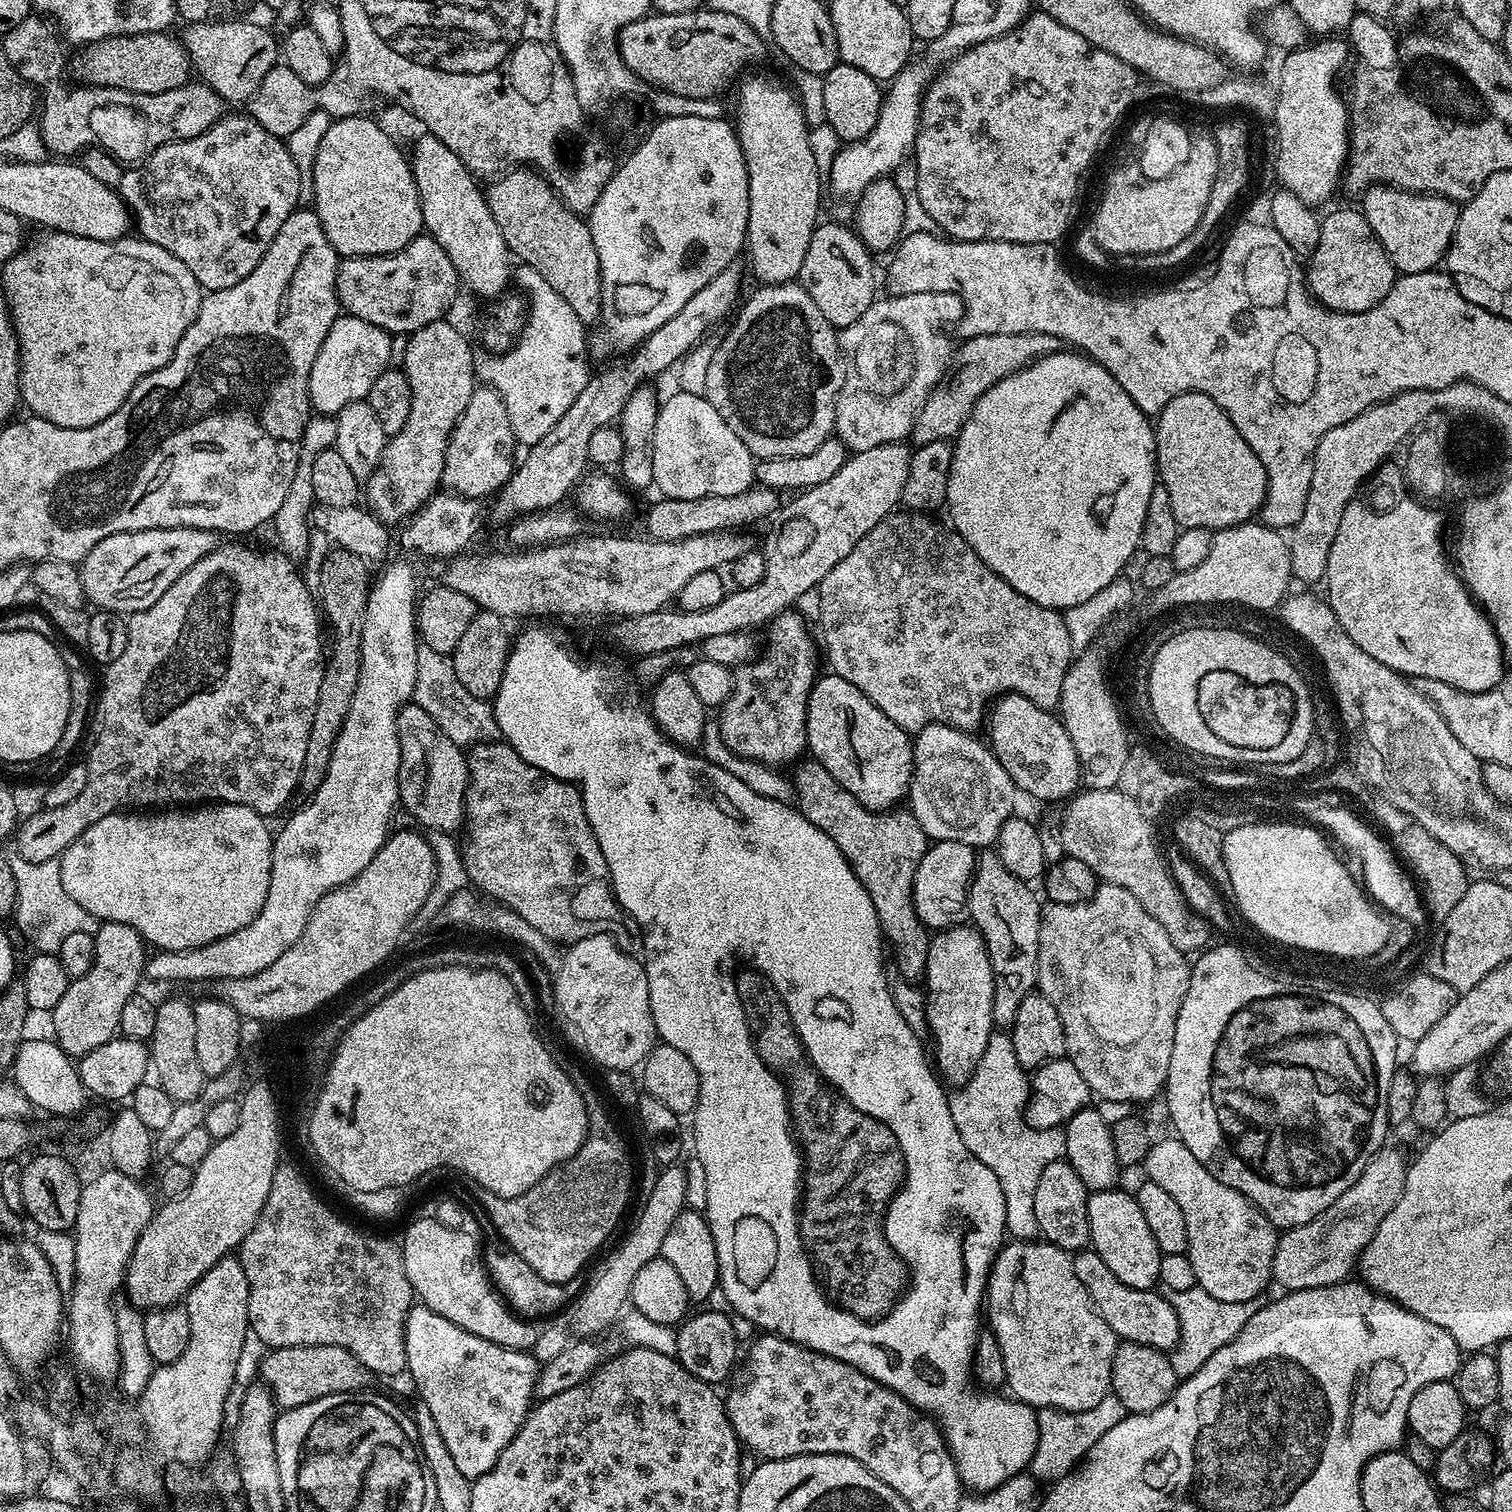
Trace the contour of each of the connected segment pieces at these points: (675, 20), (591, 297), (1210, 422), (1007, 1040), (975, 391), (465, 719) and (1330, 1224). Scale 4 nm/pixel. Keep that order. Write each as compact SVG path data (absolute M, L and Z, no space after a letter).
M700 6L696 11L686 14L647 14L620 29L618 37L622 62L633 72L637 81L644 83L645 80L661 92L702 99L720 94L718 92L732 79L735 81L755 56L763 54L764 44L760 40L763 40L761 33L742 22L742 18L734 18L734 14L722 14L720 10L707 6Z
M524 166L513 168L516 169L505 176L497 175L497 180L486 188L490 214L494 214L494 222L498 222L502 238L506 238L508 251L520 264L533 267L566 300L578 318L585 325L592 326L600 320L600 263L598 252L594 250L594 238L590 238L587 219L571 212L539 171Z
M1187 392L1178 394L1155 417L1156 434L1156 471L1159 483L1166 486L1166 494L1170 494L1170 506L1174 509L1174 518L1181 529L1206 528L1219 530L1247 524L1252 516L1264 506L1264 495L1268 493L1268 479L1262 462L1258 462L1258 454L1246 446L1246 438L1238 434L1234 422L1214 402L1214 398L1206 398L1206 394Z
M993 1031L972 1076L959 1085L957 1092L960 1093L948 1101L954 1126L958 1126L962 1142L966 1142L966 1150L970 1150L978 1162L990 1166L1002 1185L1007 1235L1020 1242L1035 1241L1040 1236L1040 1227L1038 1218L1034 1218L1034 1190L1042 1170L1046 1170L1050 1162L1065 1159L1066 1134L1063 1127L1032 1128L1025 1119L1030 1080L1018 1062L1018 1054L1014 1054L1014 1042L1007 1031Z
M1037 332L969 336L963 343L964 345L961 348L959 345L958 351L954 356L955 363L957 365L960 363L960 369L956 372L956 388L941 386L935 388L928 395L928 400L924 403L924 409L916 416L916 421L910 433L910 440L913 445L919 446L926 442L938 442L939 440L951 441L966 422L966 418L972 413L972 408L978 402L978 398L982 398L982 394L986 394L986 390L990 390L990 386L994 386L1002 378L1014 374L1019 368L1024 368L1032 363L1033 360L1039 360L1041 356L1049 356L1059 352L1062 348L1062 342L1058 338L1054 338L1054 334L1038 334Z
M425 644L418 647L414 703L422 710L426 710L430 718L434 718L438 730L442 730L446 738L461 746L475 746L481 742L491 741L497 735L491 703L482 698L474 698L474 694L470 694L470 690L466 690L462 682L458 682L458 674L454 674L451 655L438 654L438 650L430 650L430 646Z
M1379 1148L1374 1158L1366 1162L1364 1173L1342 1198L1318 1214L1318 1218L1279 1233L1272 1267L1273 1281L1277 1285L1280 1283L1281 1289L1297 1292L1342 1284L1349 1279L1360 1263L1362 1250L1366 1250L1370 1238L1374 1238L1378 1226L1382 1226L1382 1218L1386 1218L1386 1214L1394 1210L1398 1198L1402 1198L1407 1173L1408 1164L1398 1149Z

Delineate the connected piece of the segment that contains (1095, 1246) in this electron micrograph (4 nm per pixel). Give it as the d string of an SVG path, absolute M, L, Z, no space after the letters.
M1117 1186L1089 1195L1090 1248L1110 1266L1118 1282L1131 1288L1152 1290L1160 1278L1162 1253L1158 1250L1158 1242L1154 1242L1154 1234L1150 1234L1150 1225L1146 1223L1135 1195L1131 1191L1123 1192L1122 1188Z

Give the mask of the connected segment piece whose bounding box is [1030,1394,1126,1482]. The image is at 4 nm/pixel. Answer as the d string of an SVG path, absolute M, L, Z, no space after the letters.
M1111 1394L1102 1398L1098 1406L1090 1406L1090 1410L1081 1412L1063 1412L1057 1408L1039 1409L1036 1413L1038 1446L1034 1450L1034 1458L1030 1465L1031 1475L1040 1482L1055 1482L1070 1474L1094 1446L1094 1442L1098 1442L1098 1438L1102 1438L1106 1430L1118 1426L1125 1414L1120 1399Z

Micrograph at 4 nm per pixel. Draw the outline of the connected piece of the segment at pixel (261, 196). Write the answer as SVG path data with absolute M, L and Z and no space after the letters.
M225 115L210 130L189 140L179 140L159 148L139 166L132 166L123 173L118 187L120 197L130 209L134 228L148 239L151 246L170 250L190 269L190 274L208 292L226 290L234 286L266 254L270 242L282 230L282 222L297 211L300 195L300 171L290 158L287 143L281 137L262 130L253 116Z

